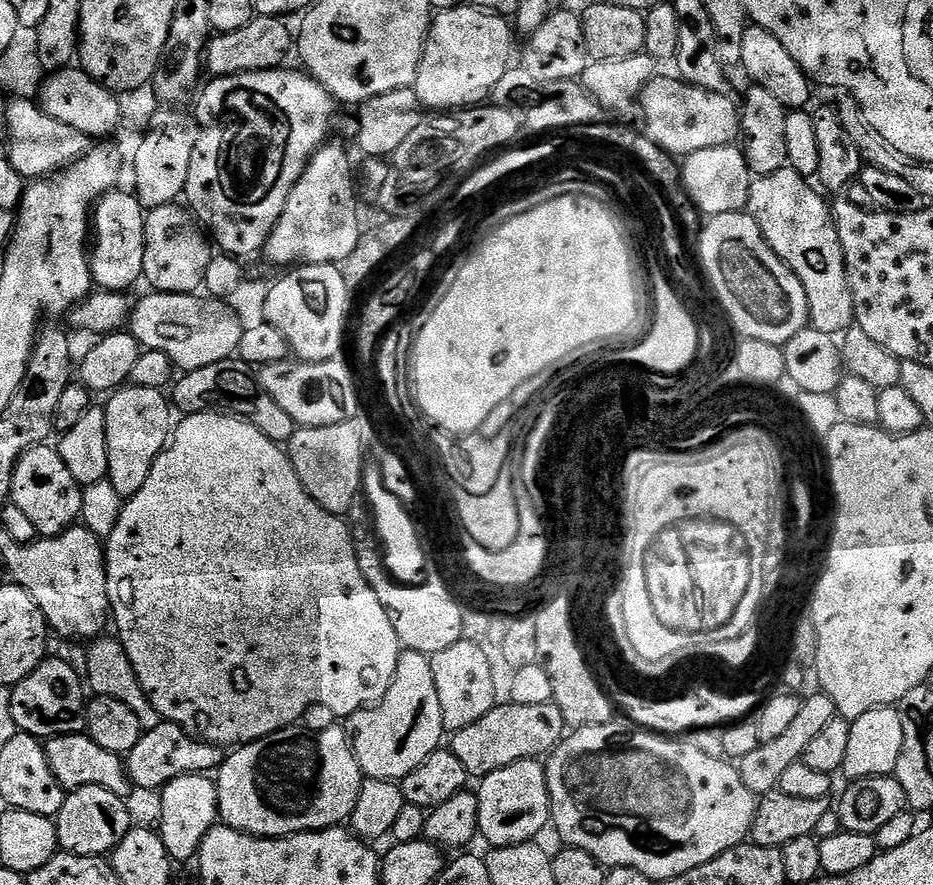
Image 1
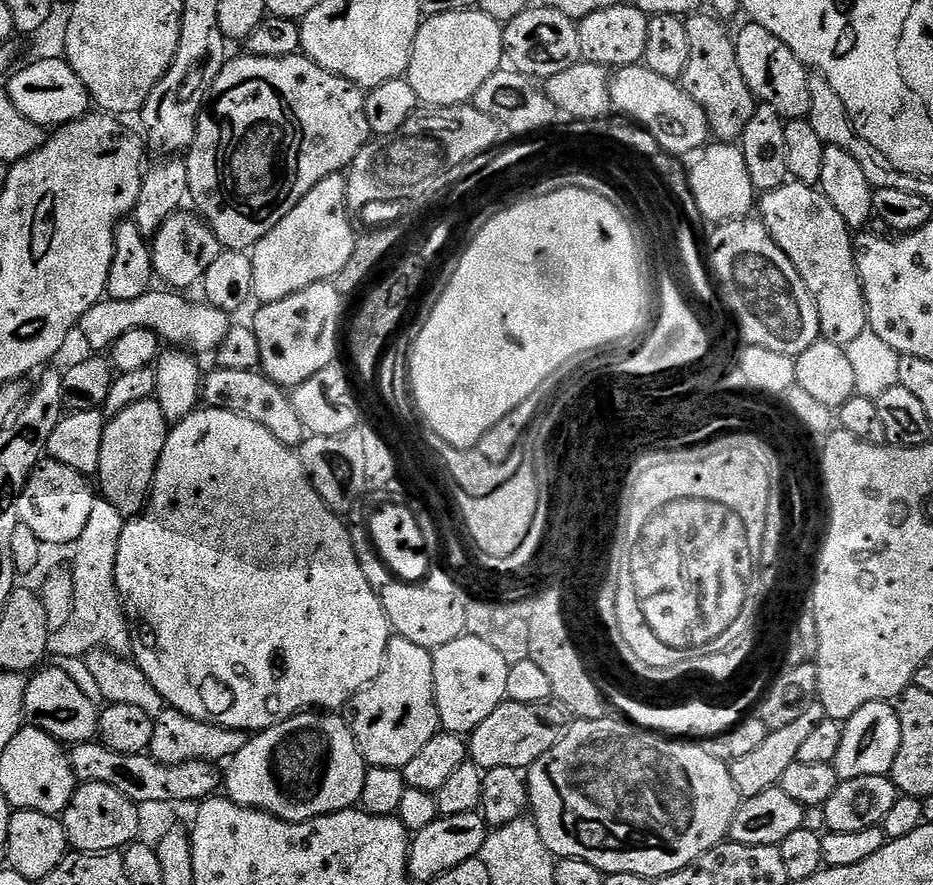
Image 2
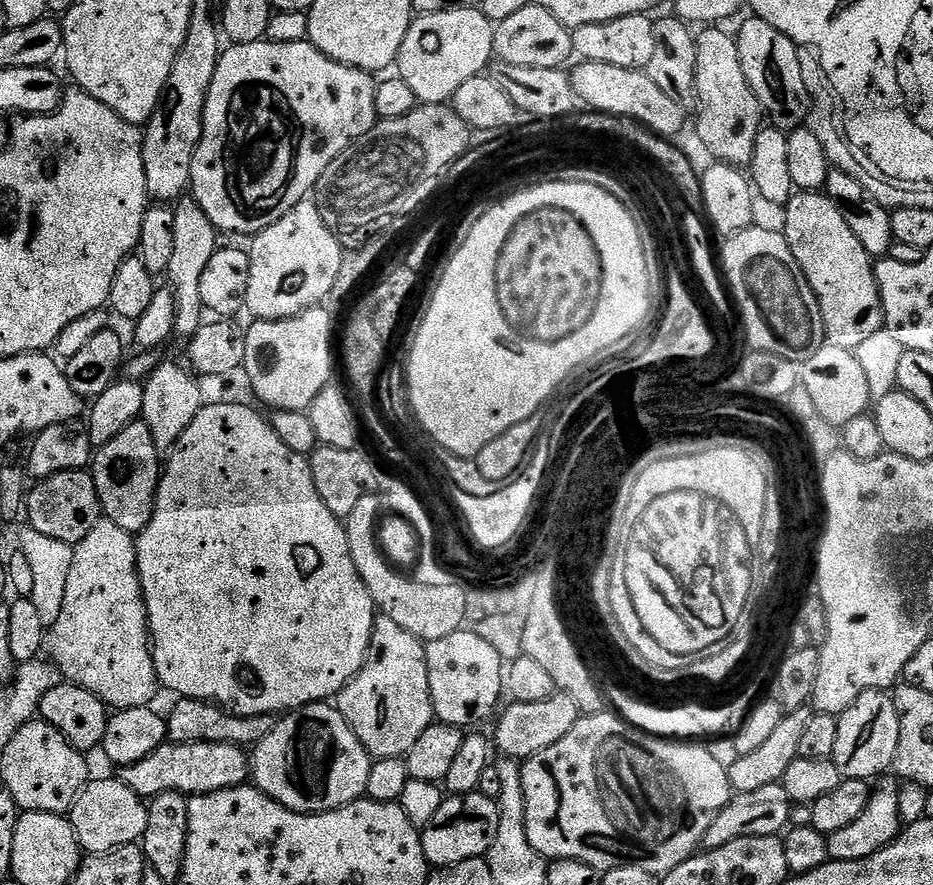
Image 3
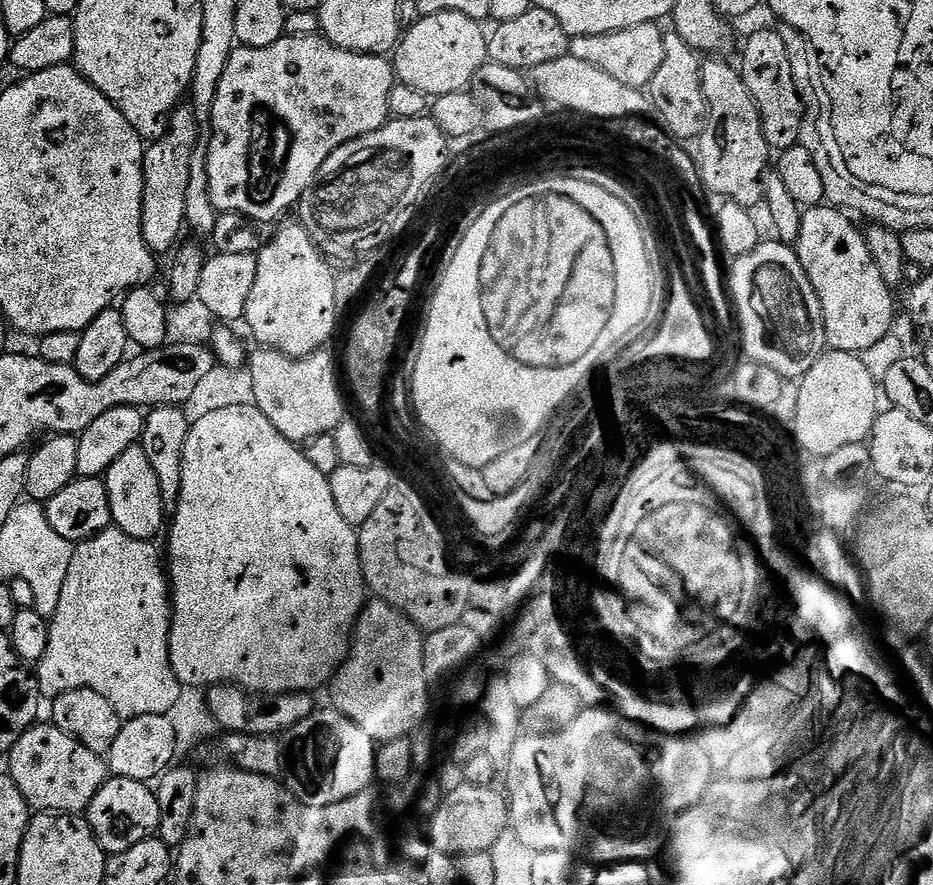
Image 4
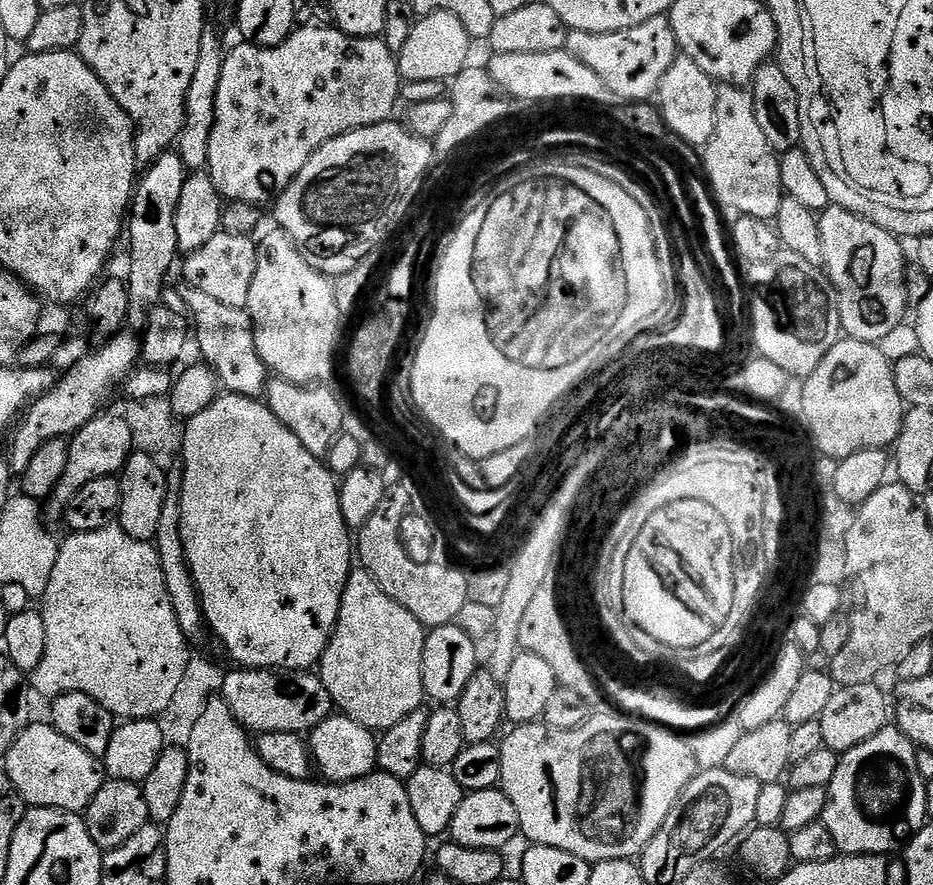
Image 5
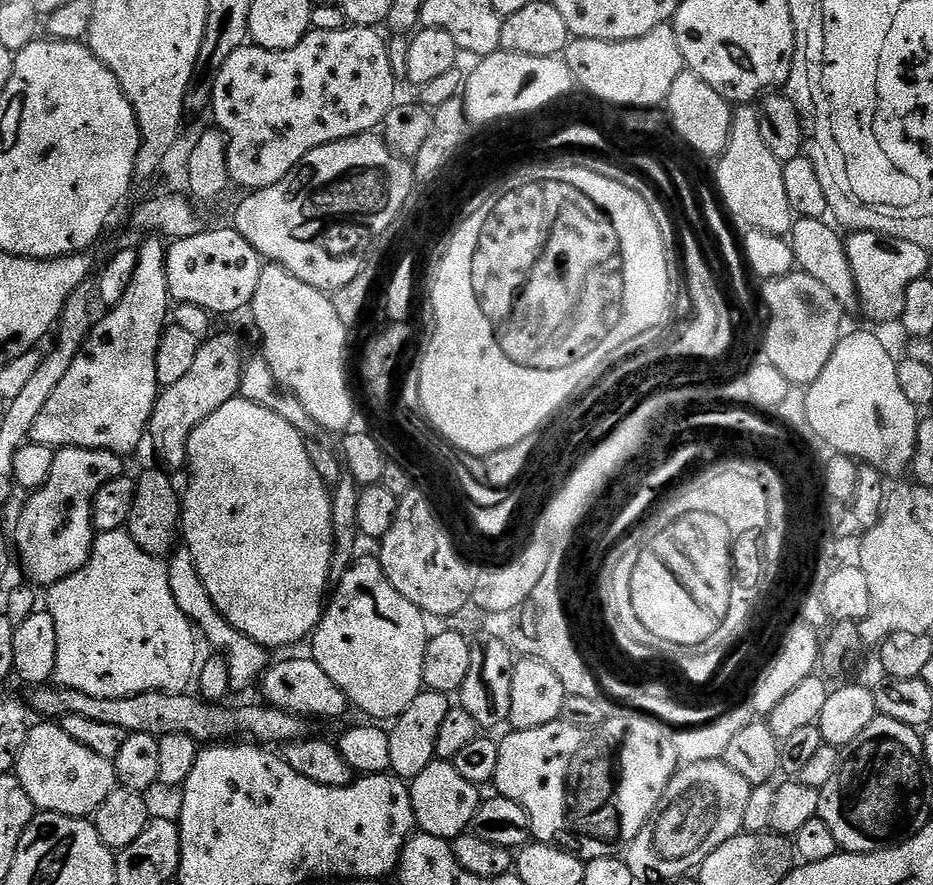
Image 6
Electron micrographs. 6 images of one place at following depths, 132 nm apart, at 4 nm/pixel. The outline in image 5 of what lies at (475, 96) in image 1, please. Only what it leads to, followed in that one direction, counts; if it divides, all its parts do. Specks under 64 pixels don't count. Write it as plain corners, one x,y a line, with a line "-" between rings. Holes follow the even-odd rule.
435,12
421,16
412,24
409,38
398,55
401,77
405,81
434,82
442,80
451,82
464,68
469,67
468,55
472,52
474,41
466,34
466,26
454,18
454,14

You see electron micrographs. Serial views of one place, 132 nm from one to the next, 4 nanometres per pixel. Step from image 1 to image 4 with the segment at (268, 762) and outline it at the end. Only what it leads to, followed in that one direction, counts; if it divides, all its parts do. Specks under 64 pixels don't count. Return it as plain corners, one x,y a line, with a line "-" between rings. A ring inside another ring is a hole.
325,706
321,710
313,710
298,726
288,729
280,740
280,758
282,761
282,783
298,802
306,806
334,806
334,802
342,802
346,798
354,798
354,794
367,792
376,780
377,741
366,734
366,730
354,726
350,718
346,718
335,708

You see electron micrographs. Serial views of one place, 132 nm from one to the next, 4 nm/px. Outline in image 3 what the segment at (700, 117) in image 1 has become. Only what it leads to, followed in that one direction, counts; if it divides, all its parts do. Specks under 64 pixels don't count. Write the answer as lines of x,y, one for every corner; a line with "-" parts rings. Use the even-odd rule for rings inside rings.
587,62
577,63
576,69
571,69
570,75
572,85
576,91
577,97
581,101
584,100
589,109
594,112
605,112
611,116
624,116
627,120
635,120
637,124
644,125
651,132
655,132
657,136
665,138
676,138
676,135
684,128
684,112
685,109
675,100
670,98
670,94
665,94
658,85
644,70
622,70
622,66
606,66
605,64
590,64

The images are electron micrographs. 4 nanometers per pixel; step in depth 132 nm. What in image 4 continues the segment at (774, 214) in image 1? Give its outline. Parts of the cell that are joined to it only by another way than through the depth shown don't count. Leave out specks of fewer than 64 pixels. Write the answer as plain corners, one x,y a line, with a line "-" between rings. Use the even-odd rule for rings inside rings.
836,206
807,209
794,247
822,302
829,345
837,352
864,354
893,331
896,304
892,301
893,289
883,267
872,257
865,233
843,215
847,216

